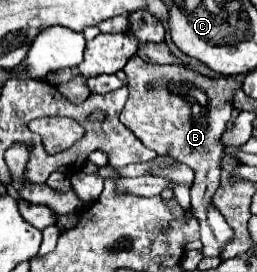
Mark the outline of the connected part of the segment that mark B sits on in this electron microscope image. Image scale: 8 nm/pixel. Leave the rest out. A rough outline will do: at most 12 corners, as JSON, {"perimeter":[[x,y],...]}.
{"perimeter":[[124,66],[120,122],[196,172],[202,256],[232,232],[210,206],[240,82]]}

